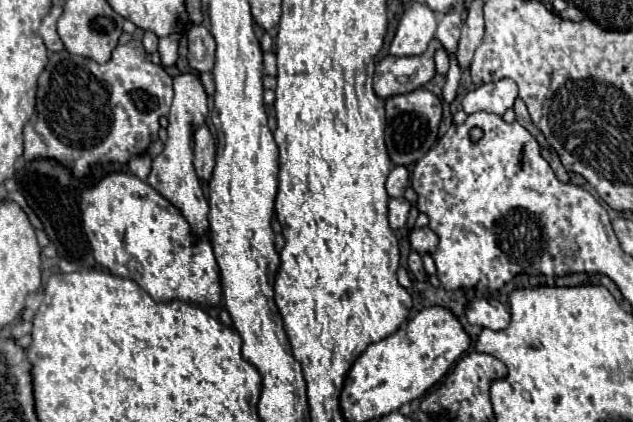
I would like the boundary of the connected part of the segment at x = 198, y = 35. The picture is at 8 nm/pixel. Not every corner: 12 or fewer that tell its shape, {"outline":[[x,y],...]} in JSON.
{"outline":[[205,27],[187,33],[187,63],[207,73],[215,63],[215,39]]}

